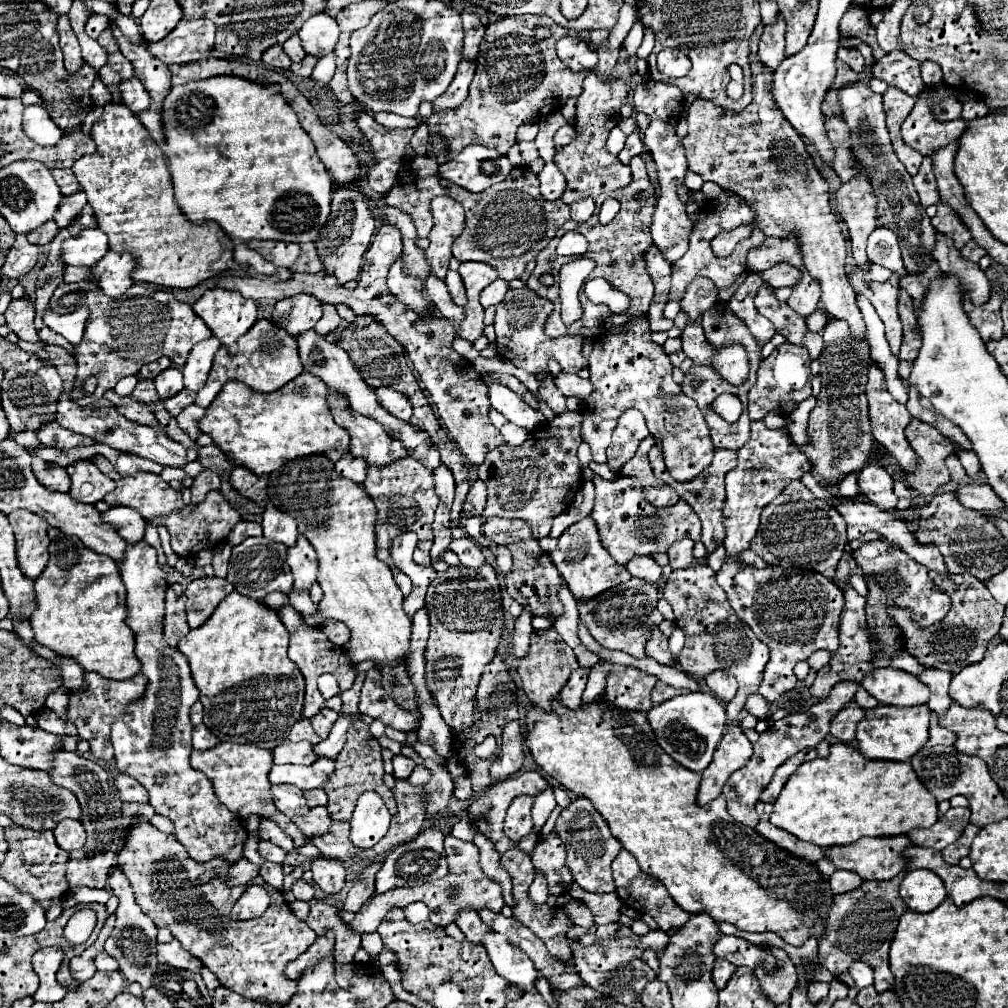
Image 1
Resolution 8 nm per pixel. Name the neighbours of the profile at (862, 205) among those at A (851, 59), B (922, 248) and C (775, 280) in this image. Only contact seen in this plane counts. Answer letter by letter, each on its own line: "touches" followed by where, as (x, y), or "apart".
A: apart
B: touches (877, 199)
C: apart

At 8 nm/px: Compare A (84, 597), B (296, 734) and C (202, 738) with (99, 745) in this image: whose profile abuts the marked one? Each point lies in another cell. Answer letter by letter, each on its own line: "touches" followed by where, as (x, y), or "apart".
A: touches (111, 679)
B: apart
C: apart

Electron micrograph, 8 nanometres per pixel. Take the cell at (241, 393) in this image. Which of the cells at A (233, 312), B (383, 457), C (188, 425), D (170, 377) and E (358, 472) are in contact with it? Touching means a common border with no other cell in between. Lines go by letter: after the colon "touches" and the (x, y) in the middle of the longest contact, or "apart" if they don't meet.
A: apart
B: touches (336, 422)
C: touches (198, 420)
D: apart
E: touches (341, 456)

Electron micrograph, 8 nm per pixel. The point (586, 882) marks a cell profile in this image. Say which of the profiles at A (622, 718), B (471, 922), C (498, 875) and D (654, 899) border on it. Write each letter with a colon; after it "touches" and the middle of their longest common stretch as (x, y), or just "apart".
A: touches (603, 818)
B: apart
C: apart
D: touches (612, 870)

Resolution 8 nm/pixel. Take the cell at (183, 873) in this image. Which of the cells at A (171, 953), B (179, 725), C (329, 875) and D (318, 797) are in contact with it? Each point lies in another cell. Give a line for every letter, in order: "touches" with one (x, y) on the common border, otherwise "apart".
A: touches (188, 951)
B: touches (193, 858)
C: apart
D: apart

